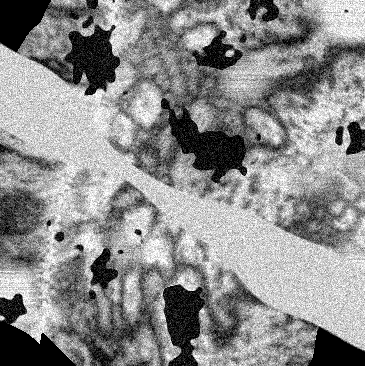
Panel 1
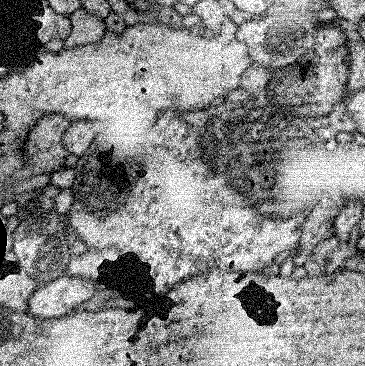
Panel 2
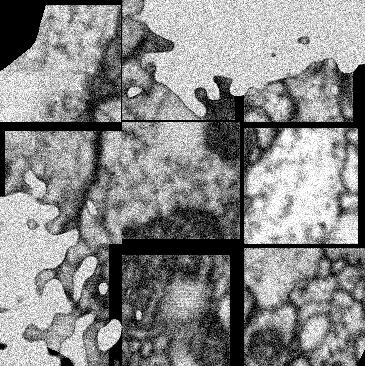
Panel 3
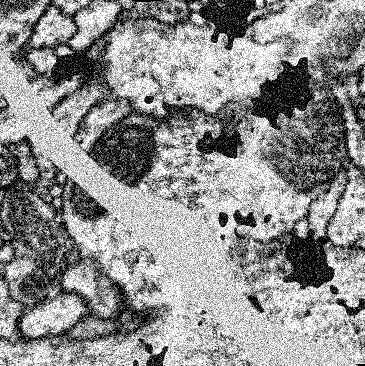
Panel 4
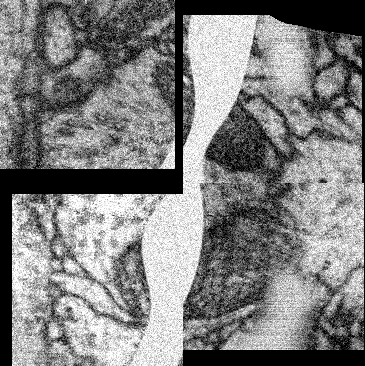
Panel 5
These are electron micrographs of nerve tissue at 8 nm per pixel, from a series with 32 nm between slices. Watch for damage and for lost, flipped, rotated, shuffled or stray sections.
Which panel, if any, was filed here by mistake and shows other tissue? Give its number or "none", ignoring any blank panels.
1

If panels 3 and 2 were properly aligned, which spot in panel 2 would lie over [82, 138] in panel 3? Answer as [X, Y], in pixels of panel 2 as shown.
[183, 301]

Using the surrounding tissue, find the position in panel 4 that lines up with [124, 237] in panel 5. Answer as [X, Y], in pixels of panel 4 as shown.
[264, 171]

